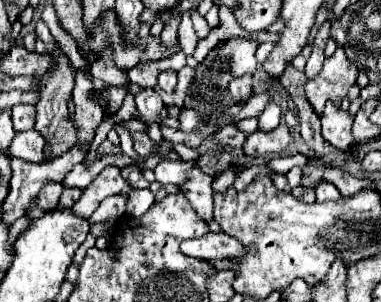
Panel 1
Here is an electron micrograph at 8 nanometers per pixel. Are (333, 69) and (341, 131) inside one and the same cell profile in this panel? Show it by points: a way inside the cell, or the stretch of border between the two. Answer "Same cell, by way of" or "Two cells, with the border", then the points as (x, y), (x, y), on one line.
Two cells, with the border (321, 117), (323, 115), (325, 106), (327, 106), (327, 102), (332, 102), (336, 107), (340, 108)

